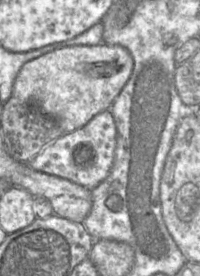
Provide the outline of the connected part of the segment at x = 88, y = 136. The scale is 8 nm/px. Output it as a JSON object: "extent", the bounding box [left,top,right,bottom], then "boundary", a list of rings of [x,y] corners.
{"extent":[28,110,117,189],"boundary":[[[110,110],[95,115],[85,126],[65,133],[47,145],[28,162],[39,172],[55,175],[78,185],[94,189],[108,176],[113,165],[117,144],[117,127]]]}

